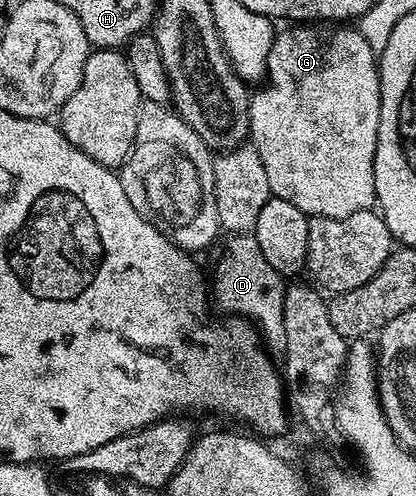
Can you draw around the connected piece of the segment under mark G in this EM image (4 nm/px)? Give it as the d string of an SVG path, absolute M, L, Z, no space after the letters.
M303 21L298 25L288 27L291 27L288 31L280 30L276 34L273 45L269 49L266 82L258 88L260 91L256 95L254 92L250 96L251 130L249 139L254 143L257 153L261 153L261 165L265 165L265 174L269 176L269 189L272 196L297 205L297 209L301 209L309 217L320 215L321 217L340 219L341 217L353 217L353 213L370 211L377 203L375 198L375 150L377 149L377 125L381 113L377 53L369 49L369 41L365 41L365 37L361 37L359 30L351 25L336 25L331 21Z

